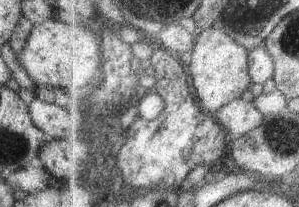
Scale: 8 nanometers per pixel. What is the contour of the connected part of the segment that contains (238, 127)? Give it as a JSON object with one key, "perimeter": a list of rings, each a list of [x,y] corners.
{"perimeter":[[[245,98],[231,102],[219,110],[215,117],[234,138],[254,132],[266,120],[266,115],[259,110],[255,102],[249,102]]]}

